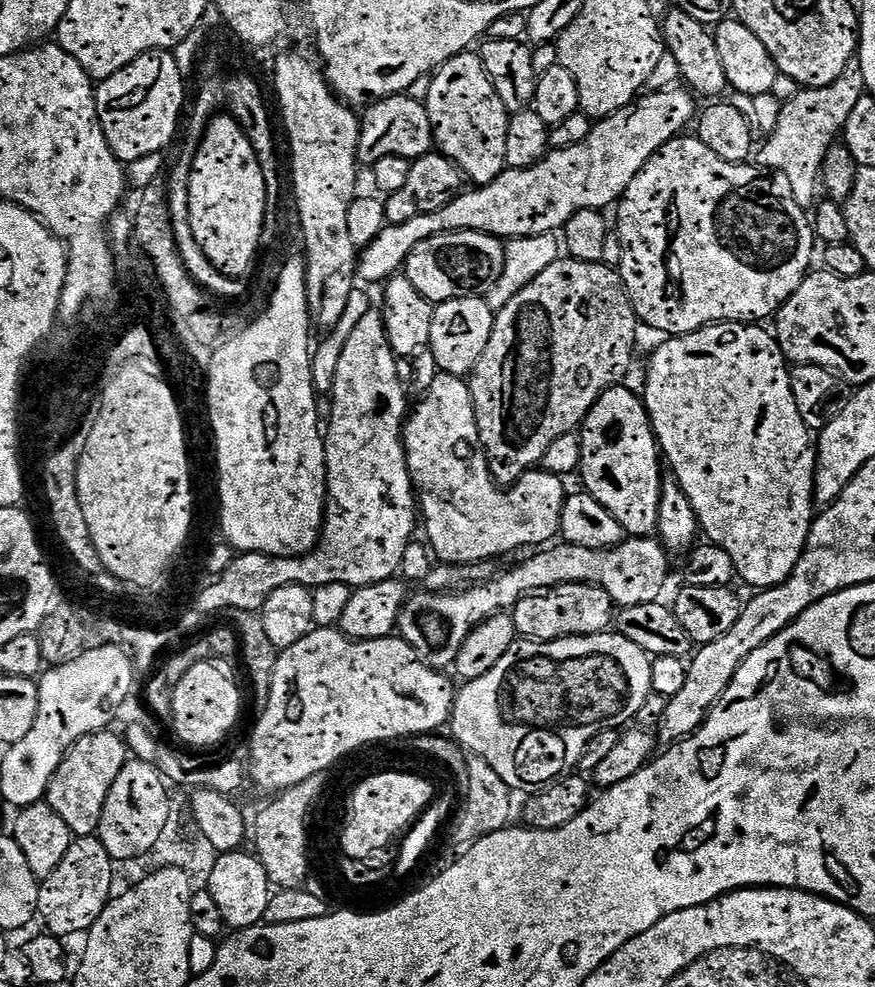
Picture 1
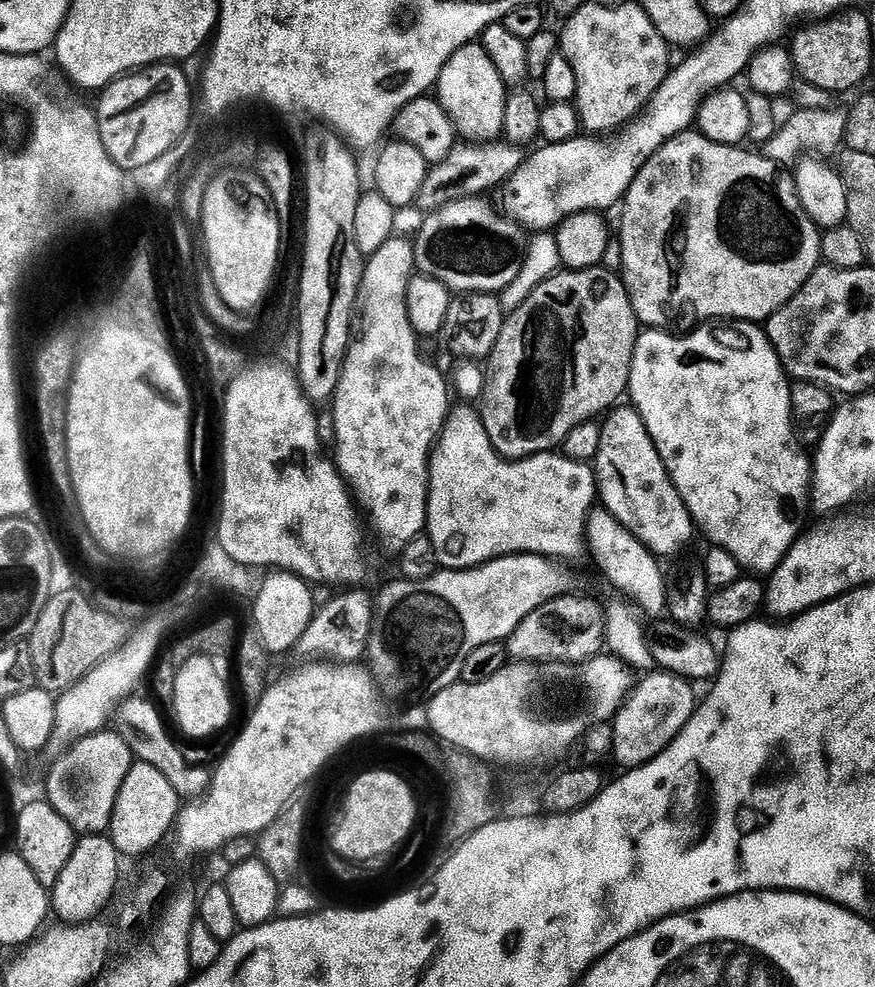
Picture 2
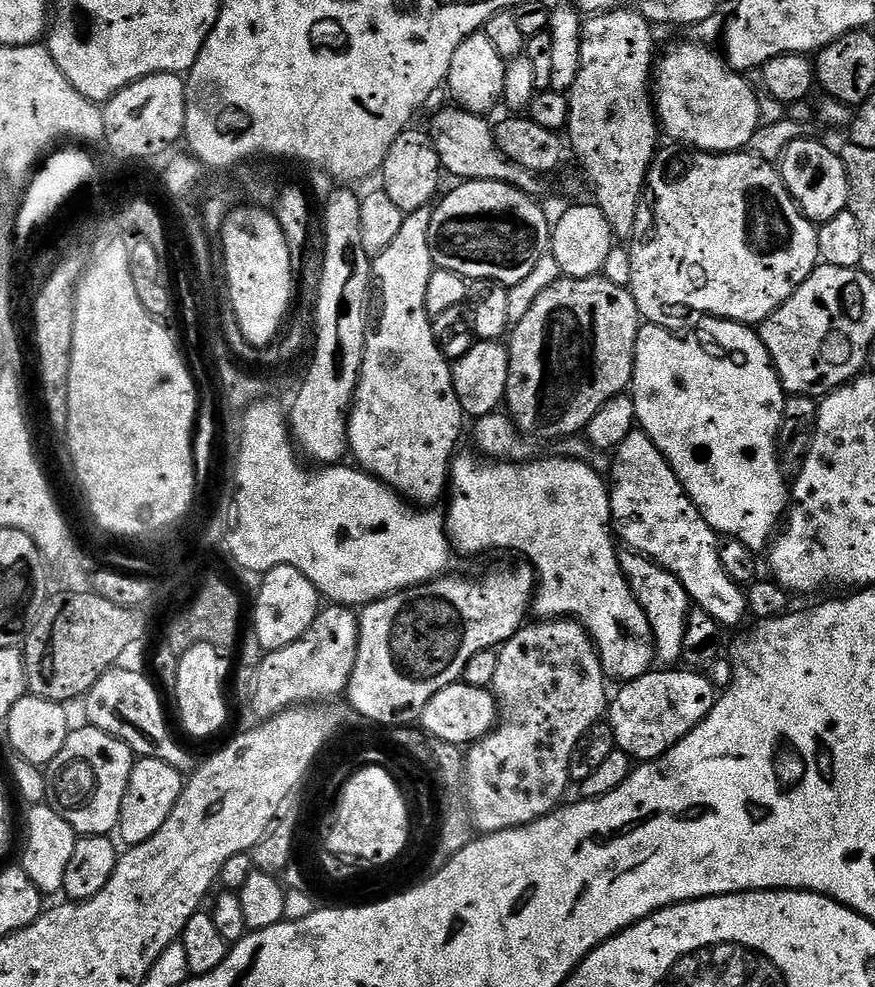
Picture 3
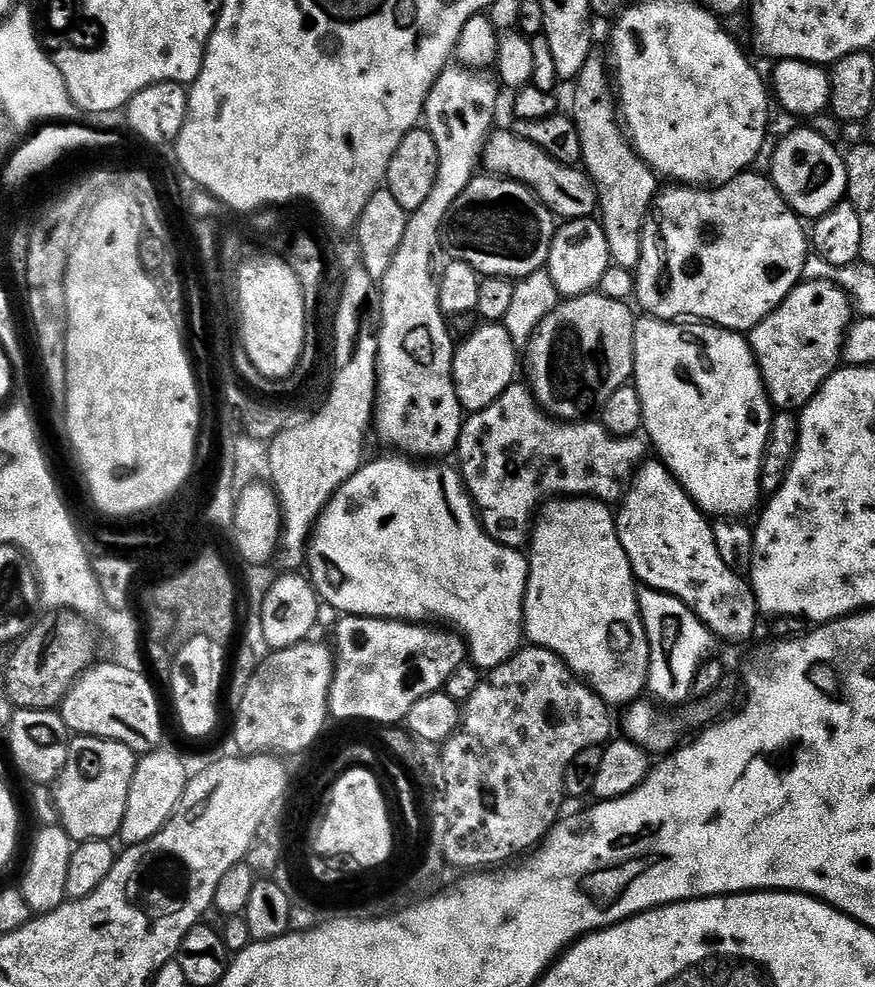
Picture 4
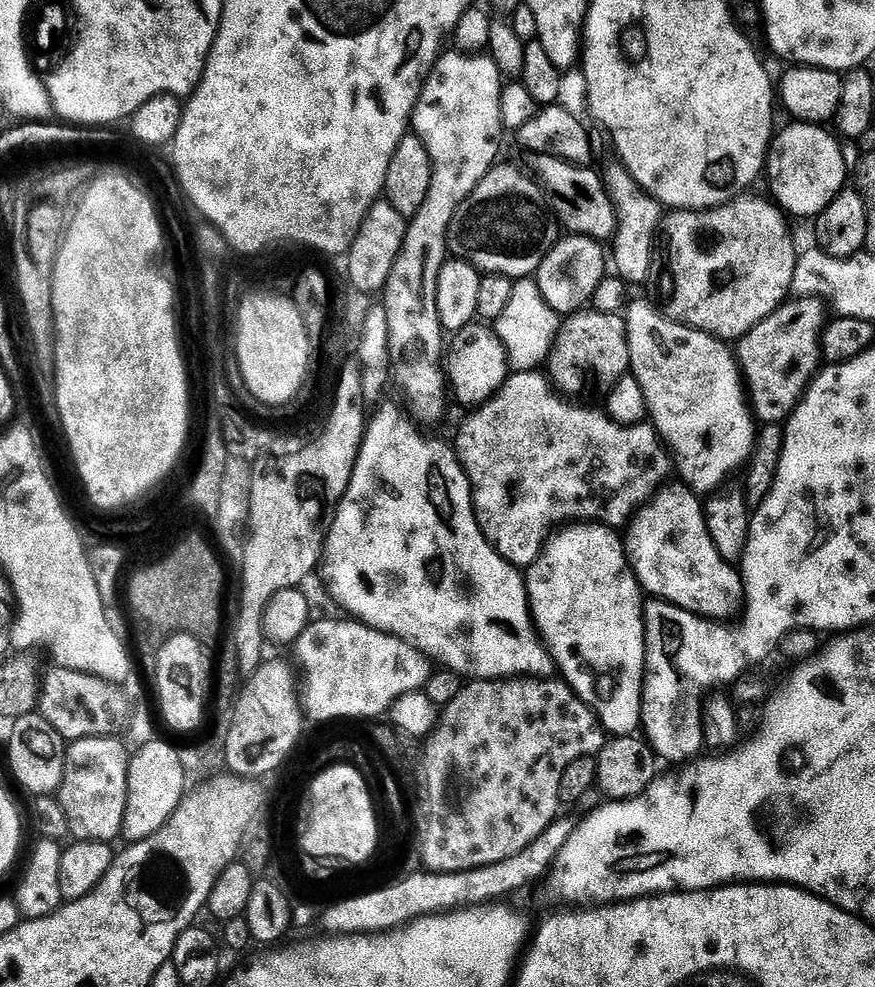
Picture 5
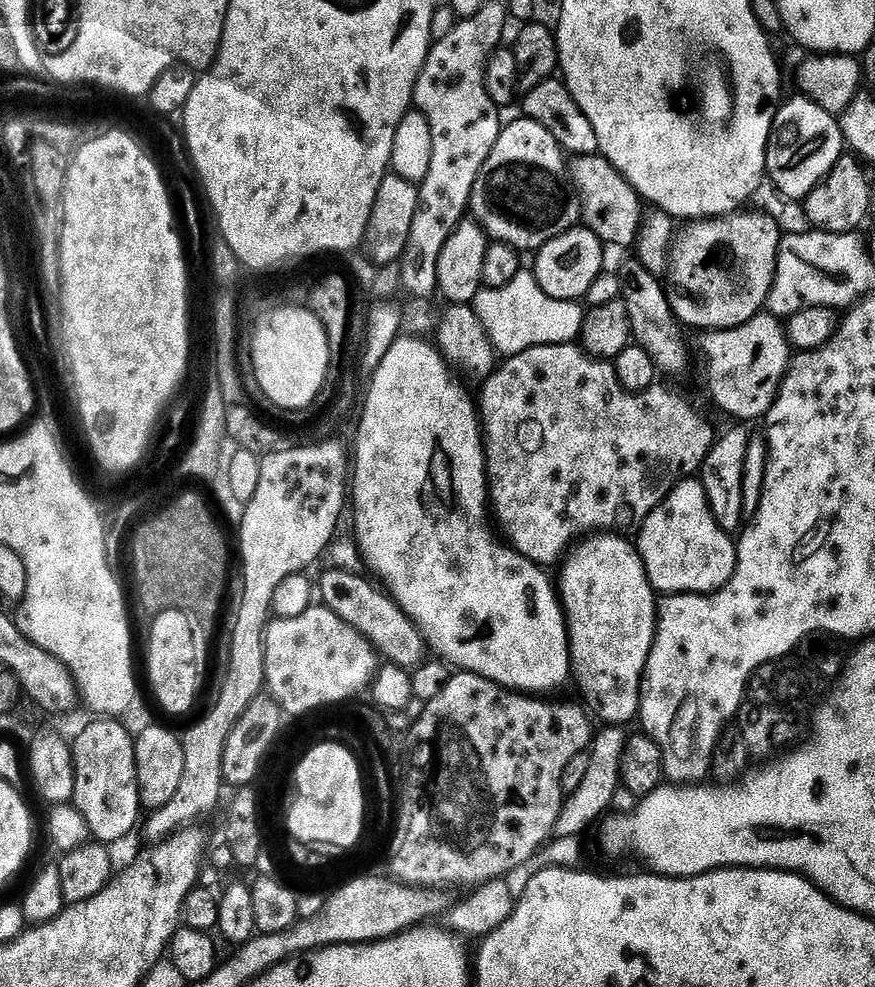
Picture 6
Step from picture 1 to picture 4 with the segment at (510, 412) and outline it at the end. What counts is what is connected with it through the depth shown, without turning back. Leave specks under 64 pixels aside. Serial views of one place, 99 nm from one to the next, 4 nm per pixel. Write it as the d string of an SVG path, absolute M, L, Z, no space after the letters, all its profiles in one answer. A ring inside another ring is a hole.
M599 291L588 292L585 296L569 296L561 299L556 308L542 318L538 330L526 345L528 351L528 377L533 396L537 404L549 416L565 422L584 418L596 404L596 395L600 388L605 397L614 394L622 385L633 379L634 366L634 334L637 317L632 316L629 305L622 300L606 298Z

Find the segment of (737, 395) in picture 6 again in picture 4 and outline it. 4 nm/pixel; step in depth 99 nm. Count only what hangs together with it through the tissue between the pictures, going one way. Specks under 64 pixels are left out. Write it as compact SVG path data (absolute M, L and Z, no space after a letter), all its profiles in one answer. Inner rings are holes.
M804 280L797 284L796 289L783 300L776 309L769 314L758 326L750 333L750 343L753 354L756 356L757 366L760 368L761 378L764 380L765 390L772 402L773 409L776 410L800 410L814 398L814 394L824 383L826 377L836 371L842 360L844 351L844 337L854 319L854 301L848 293L840 287L834 280Z

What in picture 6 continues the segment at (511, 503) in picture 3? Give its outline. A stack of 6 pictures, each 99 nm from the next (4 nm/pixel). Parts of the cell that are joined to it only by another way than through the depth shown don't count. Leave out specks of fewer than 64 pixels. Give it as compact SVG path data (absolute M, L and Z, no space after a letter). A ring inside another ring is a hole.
M620 534L589 535L563 557L559 565L558 595L568 621L568 651L572 657L574 680L580 683L585 700L597 716L604 720L603 723L624 726L639 715L645 667L656 640L659 605L637 545L616 535Z

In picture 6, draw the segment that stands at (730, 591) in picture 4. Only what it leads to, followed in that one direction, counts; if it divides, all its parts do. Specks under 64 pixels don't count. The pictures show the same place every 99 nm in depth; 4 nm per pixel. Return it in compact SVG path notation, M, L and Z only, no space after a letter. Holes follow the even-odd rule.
M681 479L639 528L638 551L657 593L709 594L730 582L736 569L737 541L718 526L699 479Z

